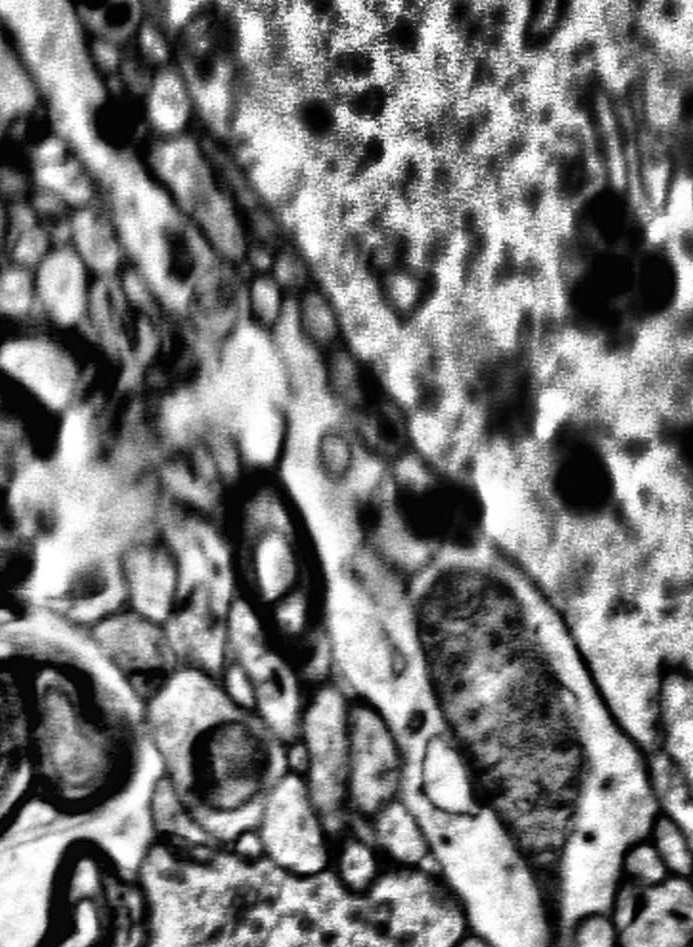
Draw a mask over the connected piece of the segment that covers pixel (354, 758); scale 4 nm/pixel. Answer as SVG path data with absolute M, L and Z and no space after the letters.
M371 706L353 707L348 713L350 800L364 812L375 814L397 799L402 784L402 757L390 726Z

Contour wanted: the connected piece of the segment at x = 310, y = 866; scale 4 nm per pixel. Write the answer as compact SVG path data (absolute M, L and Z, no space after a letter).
M289 774L272 787L258 837L264 843L263 855L277 868L294 876L316 876L329 867L328 844L324 841L324 825L312 802L309 785L301 777L300 780L295 774Z

